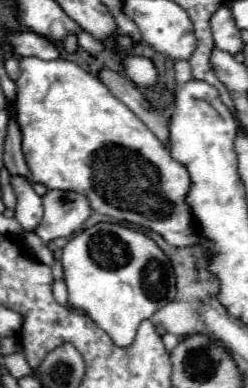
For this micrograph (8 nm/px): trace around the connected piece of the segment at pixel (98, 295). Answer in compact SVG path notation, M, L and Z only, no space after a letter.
M99 223L77 233L63 247L63 279L69 289L69 305L83 309L119 347L129 347L141 321L151 319L165 303L177 295L175 273L167 255L145 233L115 223Z

